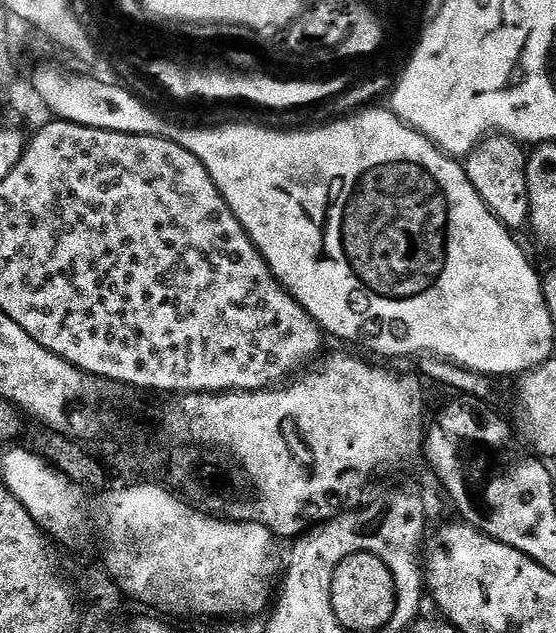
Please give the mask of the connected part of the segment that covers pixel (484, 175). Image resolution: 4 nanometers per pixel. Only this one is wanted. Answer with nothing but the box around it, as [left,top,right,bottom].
[465,136,529,232]

